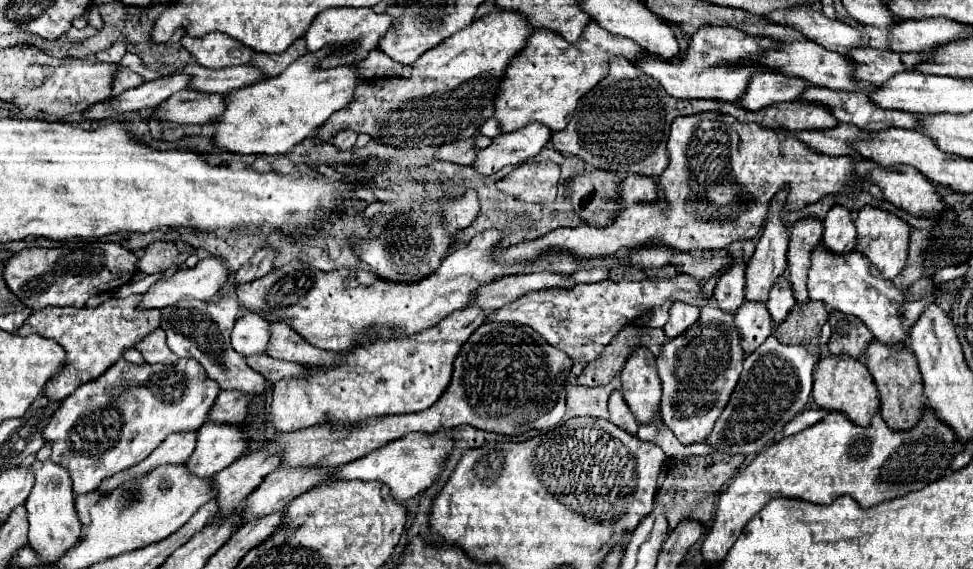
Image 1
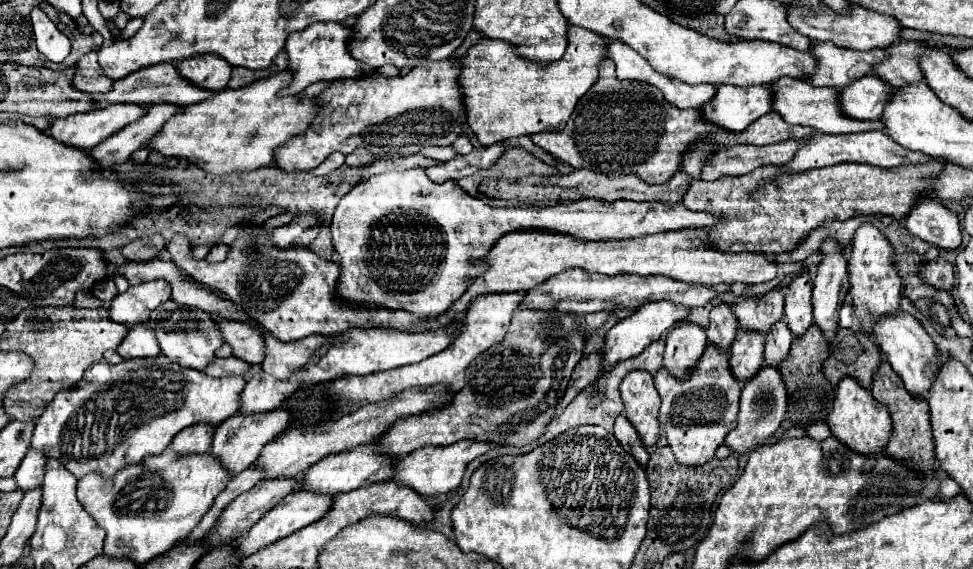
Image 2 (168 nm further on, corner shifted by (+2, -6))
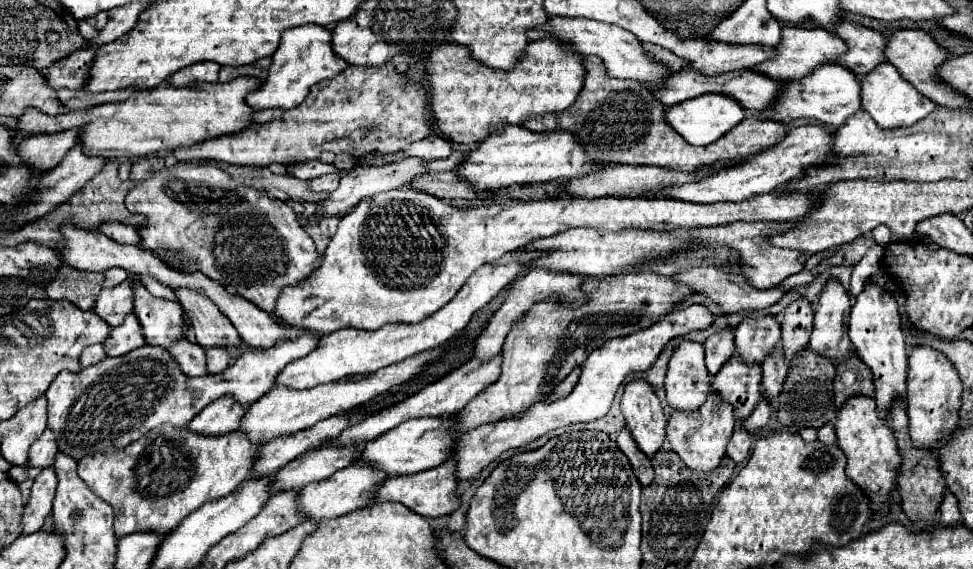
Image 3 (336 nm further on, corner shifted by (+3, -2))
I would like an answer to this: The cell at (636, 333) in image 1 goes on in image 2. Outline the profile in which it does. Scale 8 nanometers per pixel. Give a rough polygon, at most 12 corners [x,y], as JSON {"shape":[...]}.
{"shape":[[600,352],[588,354],[572,372],[562,404],[572,402],[602,374]]}

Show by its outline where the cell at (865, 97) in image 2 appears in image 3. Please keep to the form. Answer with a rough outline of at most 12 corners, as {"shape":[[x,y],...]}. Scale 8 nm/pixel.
{"shape":[[819,66],[783,88],[763,118],[839,128],[863,110],[861,80]]}

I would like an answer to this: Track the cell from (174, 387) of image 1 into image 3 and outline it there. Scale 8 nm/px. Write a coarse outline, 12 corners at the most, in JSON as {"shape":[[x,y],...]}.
{"shape":[[305,332],[191,376],[137,348],[45,392],[47,426],[77,462],[231,396],[249,406],[317,346]]}

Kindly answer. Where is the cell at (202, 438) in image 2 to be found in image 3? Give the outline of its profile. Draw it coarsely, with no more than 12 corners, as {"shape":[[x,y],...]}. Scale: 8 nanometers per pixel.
{"shape":[[233,398],[203,408],[187,428],[223,436],[239,428],[245,408]]}

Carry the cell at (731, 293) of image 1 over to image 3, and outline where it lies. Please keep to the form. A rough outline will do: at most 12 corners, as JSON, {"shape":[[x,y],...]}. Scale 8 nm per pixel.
{"shape":[[725,326],[705,342],[709,374],[735,354],[733,328]]}

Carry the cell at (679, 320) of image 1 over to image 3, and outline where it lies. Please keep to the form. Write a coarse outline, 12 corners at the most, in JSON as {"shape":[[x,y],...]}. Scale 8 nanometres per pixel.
{"shape":[[699,342],[673,348],[665,378],[671,408],[697,410],[711,380]]}

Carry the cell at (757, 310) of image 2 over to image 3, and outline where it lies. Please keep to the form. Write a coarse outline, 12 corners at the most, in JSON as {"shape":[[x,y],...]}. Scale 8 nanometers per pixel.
{"shape":[[777,316],[735,328],[743,362],[761,364],[781,340]]}

